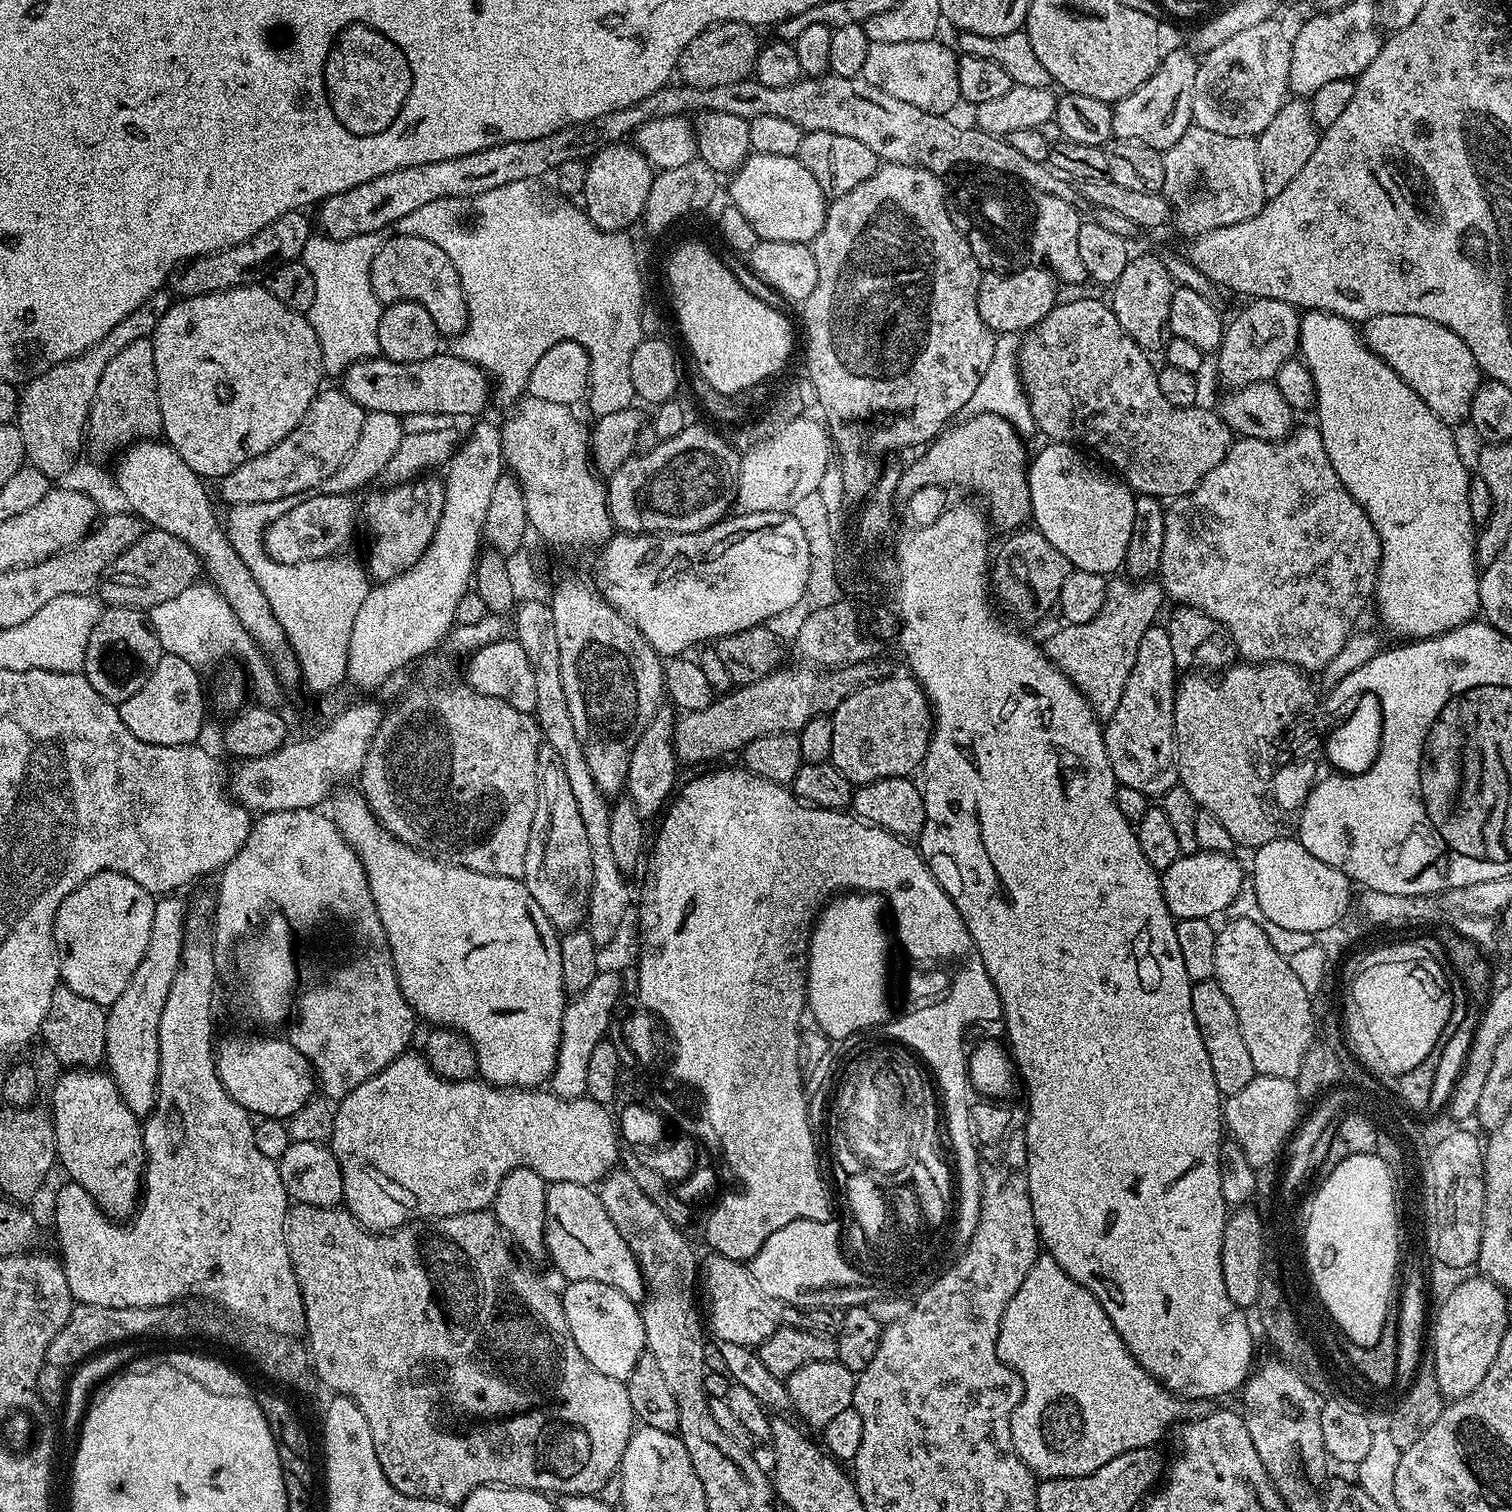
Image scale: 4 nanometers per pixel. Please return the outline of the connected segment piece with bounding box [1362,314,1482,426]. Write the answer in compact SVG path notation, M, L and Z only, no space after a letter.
M1378 314L1363 321L1362 339L1370 351L1382 357L1402 378L1405 388L1414 390L1414 394L1418 394L1418 398L1430 406L1432 413L1442 423L1457 426L1468 420L1468 411L1482 382L1482 373L1478 362L1474 362L1474 354L1470 354L1470 346L1466 346L1466 342L1462 342L1454 330L1446 330L1446 326L1430 322L1430 318L1418 318L1414 314Z

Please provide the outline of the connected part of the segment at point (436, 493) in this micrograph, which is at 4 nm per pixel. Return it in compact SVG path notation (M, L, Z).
M428 474L423 478L416 478L409 483L394 484L385 487L385 492L376 492L368 500L368 520L372 523L372 557L366 563L367 571L371 579L376 582L393 580L402 575L430 546L434 538L434 530L438 526L438 518L442 518L444 506L444 482L443 479Z

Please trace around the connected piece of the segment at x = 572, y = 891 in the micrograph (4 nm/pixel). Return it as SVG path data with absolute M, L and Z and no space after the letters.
M545 743L538 750L536 781L538 810L530 830L523 882L557 930L579 928L586 920L592 881L590 842L586 842L586 826L582 826L578 815L578 802L574 802L574 793L570 791L566 766L562 766L562 758Z

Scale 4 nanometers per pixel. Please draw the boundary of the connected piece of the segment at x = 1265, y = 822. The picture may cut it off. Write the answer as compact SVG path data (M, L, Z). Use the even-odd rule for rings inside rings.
M1236 662L1236 665L1234 664L1225 667L1219 674L1213 675L1216 676L1213 680L1208 677L1211 676L1208 674L1188 674L1177 683L1174 714L1172 715L1172 733L1176 739L1176 775L1179 783L1183 784L1186 790L1190 790L1196 805L1210 810L1210 814L1216 815L1222 822L1222 826L1226 826L1226 831L1230 833L1230 838L1234 838L1237 846L1241 849L1255 850L1275 839L1291 837L1297 827L1300 809L1308 800L1308 791L1318 776L1316 763L1322 760L1320 708L1316 705L1316 692L1312 689L1311 682L1308 681L1311 679L1294 665L1279 662L1266 664Z

